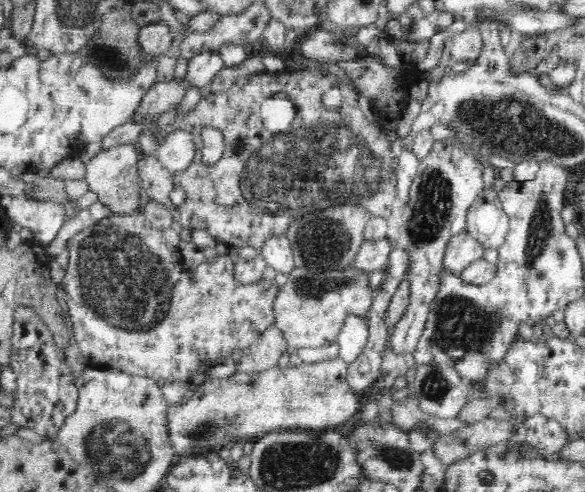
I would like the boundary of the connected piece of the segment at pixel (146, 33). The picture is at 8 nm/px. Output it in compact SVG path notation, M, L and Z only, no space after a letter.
M163 20L161 22L145 26L140 32L140 44L144 52L151 58L168 56L173 50L174 28Z

